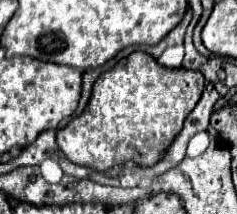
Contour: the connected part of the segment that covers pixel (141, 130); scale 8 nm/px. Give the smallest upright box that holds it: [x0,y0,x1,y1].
[57,52,203,172]

